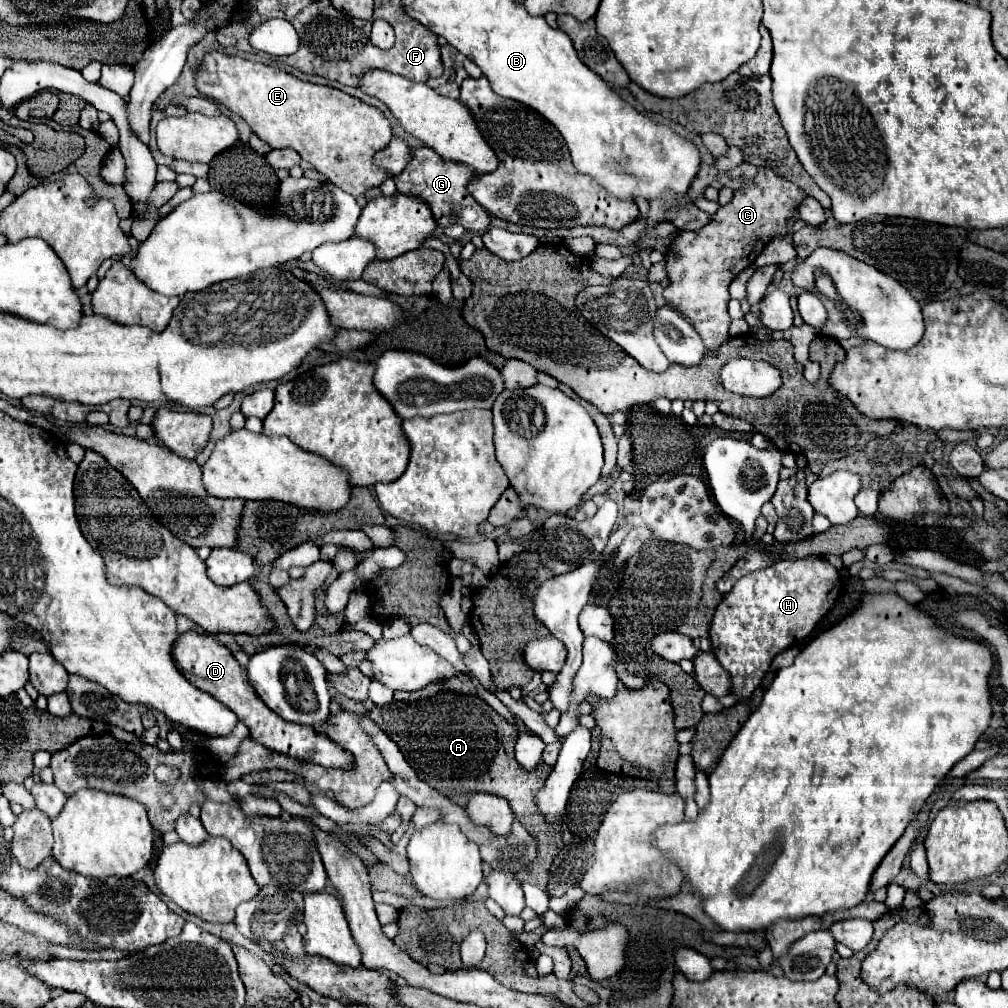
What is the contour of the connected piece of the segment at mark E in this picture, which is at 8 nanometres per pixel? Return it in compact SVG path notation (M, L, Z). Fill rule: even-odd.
M210 50L204 54L202 64L196 68L194 86L196 86L196 90L200 90L200 94L204 94L212 100L218 100L228 110L240 114L262 142L270 144L272 148L296 150L302 156L302 160L310 162L318 172L328 176L328 180L332 184L336 184L338 188L342 188L344 192L348 192L352 196L360 196L368 188L380 186L390 176L384 170L376 168L376 164L374 164L374 154L378 150L386 148L392 138L390 122L378 108L368 106L368 104L344 94L342 90L336 90L332 86L304 82L276 66L266 66L260 62L244 60L240 56L228 56L218 50Z

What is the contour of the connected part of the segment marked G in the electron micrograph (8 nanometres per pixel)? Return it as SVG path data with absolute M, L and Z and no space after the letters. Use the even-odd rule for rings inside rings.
M412 148L410 156L412 160L406 164L406 168L398 176L394 176L398 192L424 198L430 204L434 218L442 228L452 224L462 224L466 230L472 230L472 232L488 230L488 224L490 224L488 212L466 190L468 180L474 178L474 170L470 170L466 164L444 162L430 148Z

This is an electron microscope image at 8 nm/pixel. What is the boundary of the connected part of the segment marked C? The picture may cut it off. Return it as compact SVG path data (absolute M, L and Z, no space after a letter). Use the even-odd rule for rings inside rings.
M760 168L750 184L734 190L734 198L718 208L706 226L692 232L682 230L672 238L672 244L666 250L670 284L664 288L664 298L680 308L680 312L694 324L708 350L716 350L728 340L730 316L726 306L730 300L730 282L744 268L754 264L774 236L788 232L788 220L804 198L806 192L796 184L780 178L768 168Z

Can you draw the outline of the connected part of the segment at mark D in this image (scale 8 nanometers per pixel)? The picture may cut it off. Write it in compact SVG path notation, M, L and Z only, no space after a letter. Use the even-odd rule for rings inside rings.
M204 632L182 634L176 640L176 664L196 688L202 688L226 708L230 708L238 716L238 720L248 726L250 738L254 738L258 744L268 746L274 752L284 752L284 756L292 756L294 760L312 760L314 764L324 764L324 768L348 768L348 764L352 764L352 758L348 756L348 752L344 752L344 748L332 744L326 736L320 736L320 732L312 732L312 726L286 722L284 718L268 710L260 696L252 692L252 684L248 684L244 666L240 666L232 652L226 646L218 644L214 636Z

